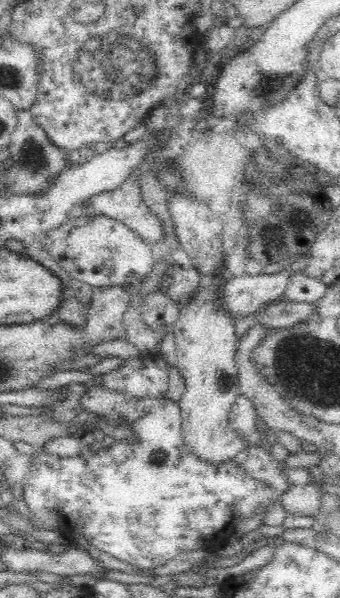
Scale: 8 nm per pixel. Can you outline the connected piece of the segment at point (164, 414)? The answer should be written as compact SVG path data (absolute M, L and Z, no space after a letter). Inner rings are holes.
M89 387L82 395L79 396L81 406L84 410L87 410L90 415L96 419L108 421L109 423L115 422L117 425L120 422L124 422L125 426L134 433L135 439L128 440L115 440L115 442L107 447L103 447L99 451L91 452L88 457L80 458L75 457L61 457L51 454L47 454L43 448L36 448L37 456L30 456L30 464L32 464L33 471L24 478L23 485L23 501L27 506L28 511L31 513L33 521L30 521L29 517L25 516L25 520L20 520L20 524L26 526L29 529L35 530L48 530L59 531L65 538L74 539L75 537L83 537L94 546L100 553L107 553L109 556L123 561L128 565L136 567L138 570L145 570L147 573L155 572L158 569L166 569L171 561L176 557L181 556L182 553L188 551L213 551L216 552L224 543L234 534L235 526L237 526L243 520L249 520L254 515L261 513L263 518L267 514L268 510L274 505L275 502L280 502L281 496L276 493L276 490L265 482L255 480L252 476L249 476L244 472L237 463L234 462L221 462L221 463L209 463L209 461L201 461L195 453L191 452L191 449L185 445L183 441L183 431L181 431L181 424L183 424L183 418L181 417L181 409L177 402L169 399L168 397L151 398L151 397L127 397L127 395L119 391L111 391L105 389L105 387ZM158 451L163 451L169 455L169 460L163 464L163 466L155 466L151 464L151 456Z

